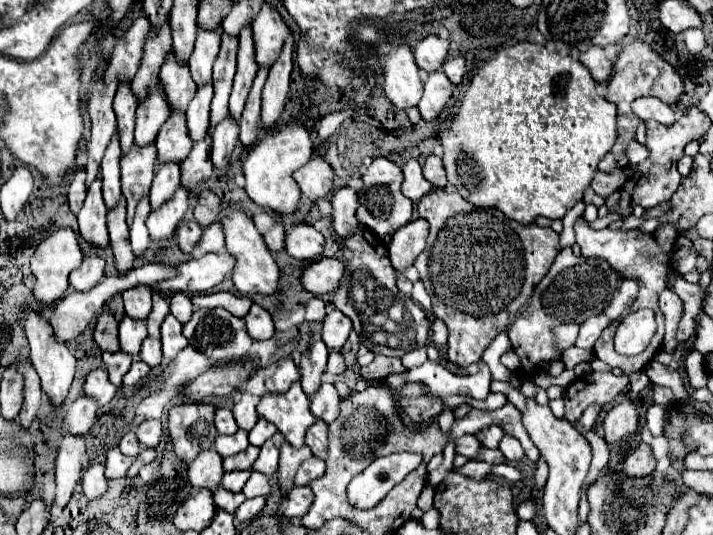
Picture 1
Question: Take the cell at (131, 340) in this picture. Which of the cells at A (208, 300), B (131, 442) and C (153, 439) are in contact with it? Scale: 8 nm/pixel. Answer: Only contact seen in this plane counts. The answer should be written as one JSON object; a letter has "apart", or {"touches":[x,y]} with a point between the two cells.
{"A":"apart","B":"apart","C":"apart"}

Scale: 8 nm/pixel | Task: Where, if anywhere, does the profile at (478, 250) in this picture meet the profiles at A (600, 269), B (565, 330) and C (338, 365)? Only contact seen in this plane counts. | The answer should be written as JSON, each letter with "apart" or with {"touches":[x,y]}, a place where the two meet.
{"A":{"touches":[543,277]},"B":"apart","C":"apart"}

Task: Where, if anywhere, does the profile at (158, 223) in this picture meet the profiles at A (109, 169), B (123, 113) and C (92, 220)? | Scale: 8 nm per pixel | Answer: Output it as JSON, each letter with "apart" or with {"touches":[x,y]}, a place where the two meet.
{"A":"apart","B":"apart","C":"apart"}

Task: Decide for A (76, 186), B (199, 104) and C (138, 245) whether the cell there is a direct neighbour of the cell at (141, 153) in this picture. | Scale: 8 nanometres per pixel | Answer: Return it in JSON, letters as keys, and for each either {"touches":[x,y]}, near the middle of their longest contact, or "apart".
{"A":"apart","B":"apart","C":{"touches":[136,206]}}

